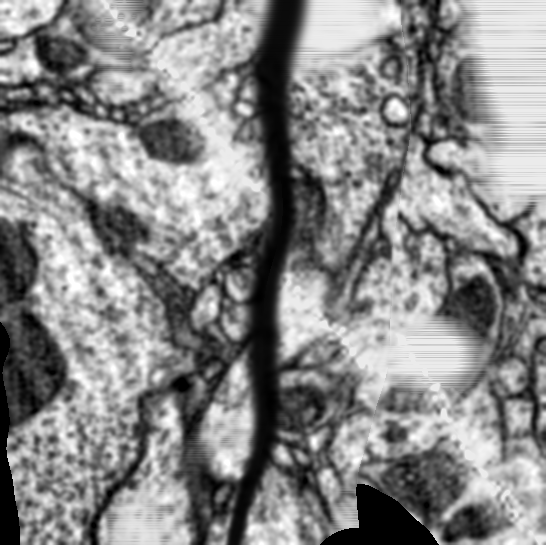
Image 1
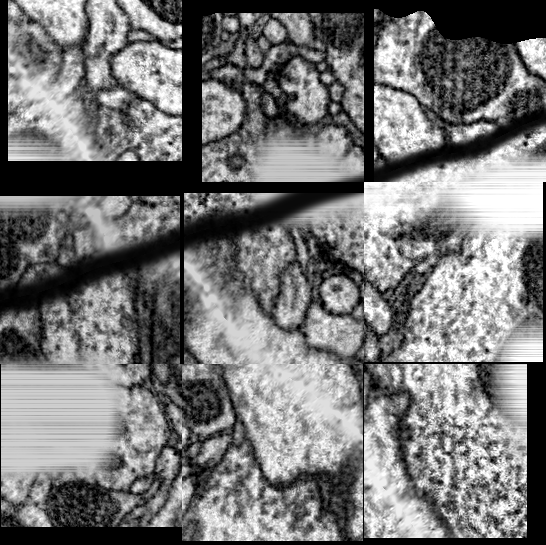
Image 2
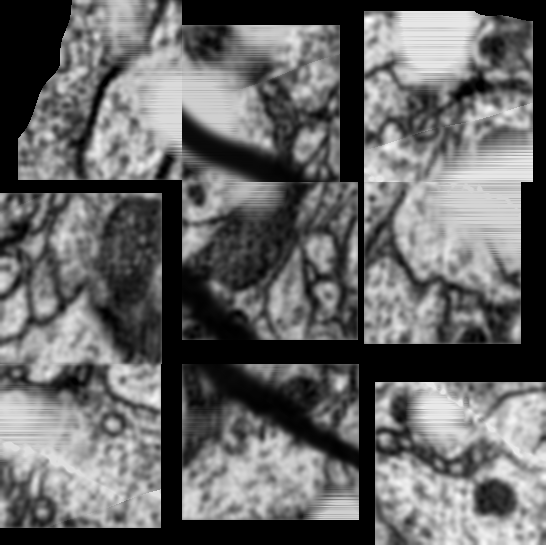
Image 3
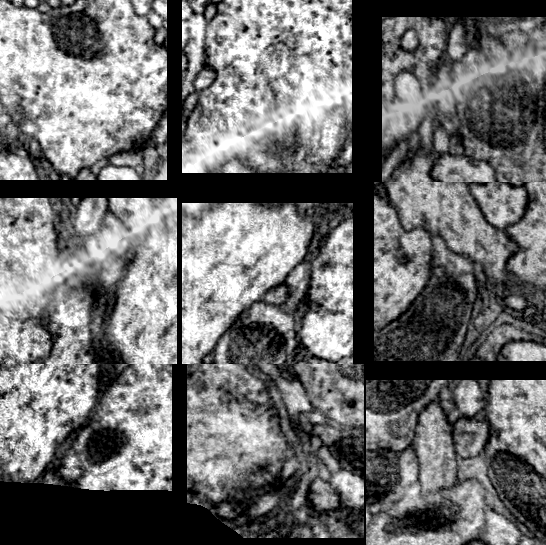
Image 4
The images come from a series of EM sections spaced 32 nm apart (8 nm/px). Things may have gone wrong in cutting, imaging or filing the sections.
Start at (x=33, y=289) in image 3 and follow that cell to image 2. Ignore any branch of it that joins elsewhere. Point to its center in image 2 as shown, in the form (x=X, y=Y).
(x=295, y=292)

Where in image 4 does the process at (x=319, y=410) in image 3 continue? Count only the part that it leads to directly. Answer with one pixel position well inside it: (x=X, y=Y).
(x=264, y=337)

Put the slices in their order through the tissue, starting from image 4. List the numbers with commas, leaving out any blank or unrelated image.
4, 1, 2, 3

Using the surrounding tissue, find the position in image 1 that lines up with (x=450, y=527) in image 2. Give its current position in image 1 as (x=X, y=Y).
(x=95, y=517)

